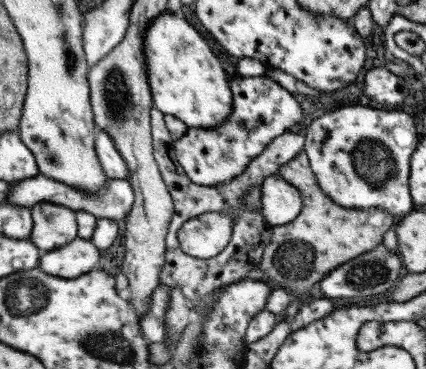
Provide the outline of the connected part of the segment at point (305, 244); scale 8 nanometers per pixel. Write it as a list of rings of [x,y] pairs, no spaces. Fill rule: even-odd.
[[[304,149],[293,160],[283,164],[278,174],[288,183],[294,184],[295,188],[299,188],[300,195],[303,196],[303,208],[300,208],[301,212],[293,222],[273,228],[258,268],[265,272],[265,279],[271,278],[275,284],[292,294],[291,304],[283,313],[276,315],[278,321],[291,322],[303,303],[301,294],[308,294],[334,268],[379,246],[385,232],[394,226],[395,220],[389,212],[383,213],[376,209],[351,210],[328,199],[318,185]]]

